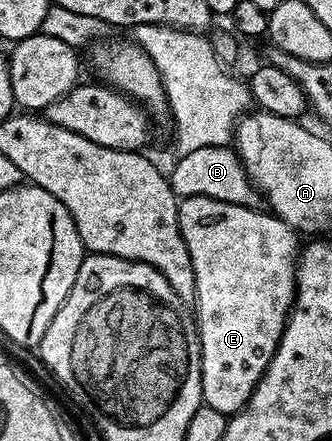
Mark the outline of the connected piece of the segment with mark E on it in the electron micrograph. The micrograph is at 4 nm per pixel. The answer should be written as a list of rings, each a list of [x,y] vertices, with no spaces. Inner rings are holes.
[[[188,197],[178,204],[178,228],[184,237],[184,245],[188,245],[188,257],[192,257],[192,269],[196,273],[196,293],[192,304],[192,314],[198,325],[198,343],[202,346],[202,401],[205,406],[216,409],[226,416],[232,416],[246,406],[250,395],[260,377],[278,348],[278,341],[286,327],[286,316],[290,313],[290,304],[294,301],[294,269],[300,250],[299,232],[289,227],[273,213],[262,209],[232,205],[228,201],[216,201],[212,197]]]

